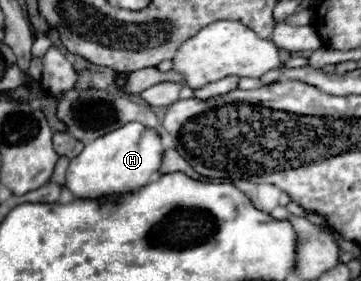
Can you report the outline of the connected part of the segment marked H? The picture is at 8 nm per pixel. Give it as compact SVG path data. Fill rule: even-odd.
M129 122L89 142L83 152L71 160L65 186L75 198L101 198L119 192L133 192L157 176L163 154L165 150L157 130L145 128L141 122Z

